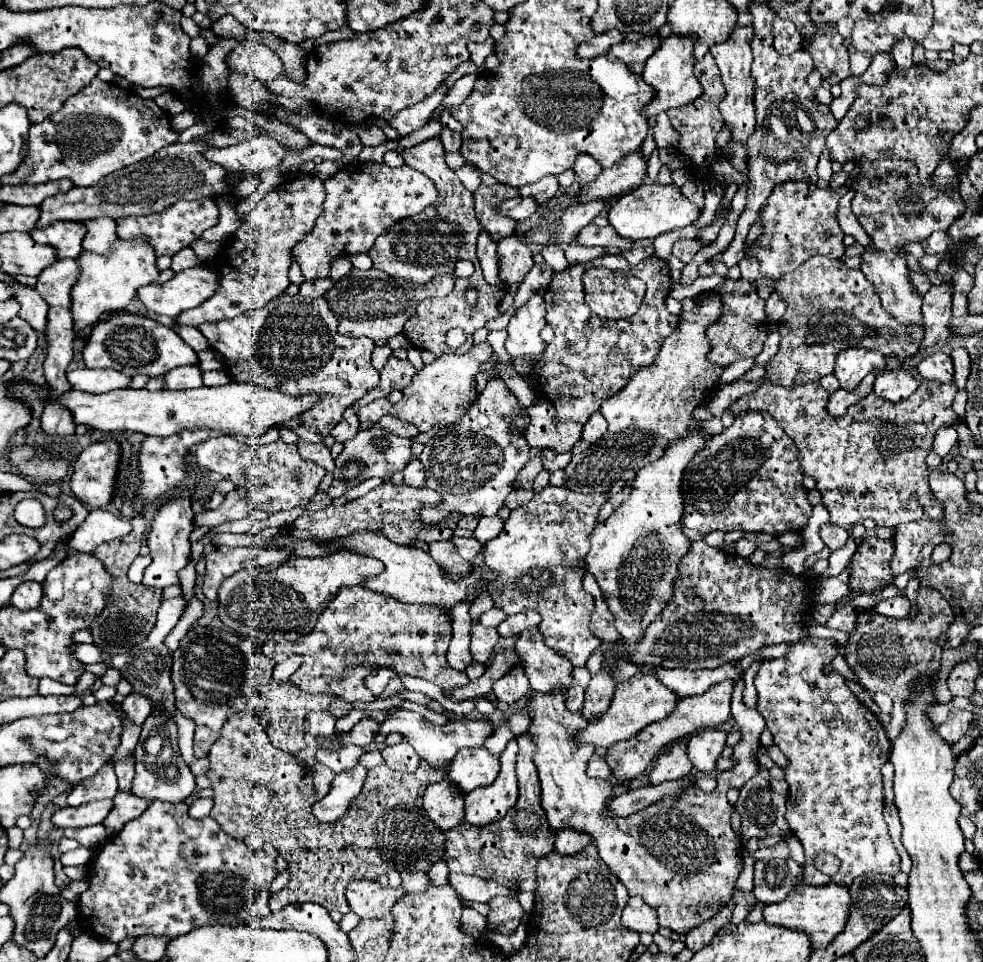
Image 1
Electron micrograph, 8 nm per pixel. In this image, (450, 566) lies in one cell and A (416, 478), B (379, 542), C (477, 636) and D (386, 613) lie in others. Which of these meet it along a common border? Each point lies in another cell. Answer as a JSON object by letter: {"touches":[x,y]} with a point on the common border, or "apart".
{"A":"apart","B":{"touches":[442,569]},"C":"apart","D":"apart"}

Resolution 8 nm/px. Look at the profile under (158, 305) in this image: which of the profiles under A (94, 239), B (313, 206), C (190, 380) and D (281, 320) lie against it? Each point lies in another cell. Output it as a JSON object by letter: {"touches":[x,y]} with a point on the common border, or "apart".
{"A":"apart","B":{"touches":[209,297]},"C":"apart","D":"apart"}

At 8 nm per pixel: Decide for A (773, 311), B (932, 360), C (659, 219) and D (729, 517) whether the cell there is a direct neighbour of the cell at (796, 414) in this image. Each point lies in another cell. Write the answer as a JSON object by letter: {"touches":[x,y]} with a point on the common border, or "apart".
{"A":"apart","B":{"touches":[936,381]},"C":"apart","D":{"touches":[782,429]}}

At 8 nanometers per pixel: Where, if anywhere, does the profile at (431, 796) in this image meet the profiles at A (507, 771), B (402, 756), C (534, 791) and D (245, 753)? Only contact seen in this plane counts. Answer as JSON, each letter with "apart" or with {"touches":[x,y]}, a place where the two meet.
{"A":{"touches":[463,807]},"B":"apart","C":{"touches":[454,826]},"D":{"touches":[425,809]}}

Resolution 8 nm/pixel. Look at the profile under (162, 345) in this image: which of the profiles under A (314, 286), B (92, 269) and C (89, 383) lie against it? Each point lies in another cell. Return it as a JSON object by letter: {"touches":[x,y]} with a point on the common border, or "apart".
{"A":"apart","B":{"touches":[116,310]},"C":{"touches":[108,368]}}

